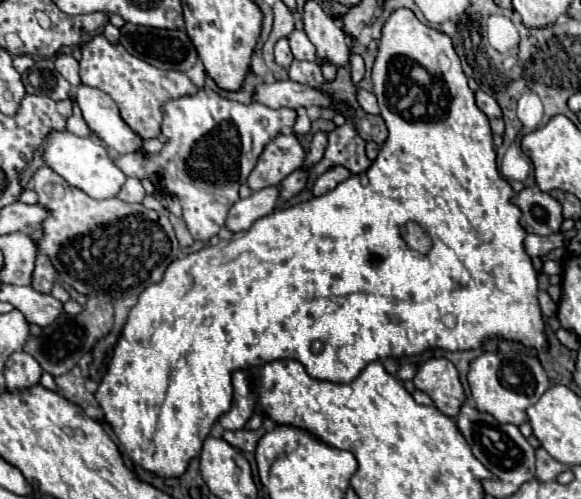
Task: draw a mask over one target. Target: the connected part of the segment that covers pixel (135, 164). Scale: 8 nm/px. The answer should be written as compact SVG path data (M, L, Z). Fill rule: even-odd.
M199 87L193 95L163 103L161 133L165 143L159 153L135 151L117 155L109 151L109 157L127 177L137 177L141 181L149 179L163 193L177 197L189 233L195 241L205 243L219 233L225 225L227 211L239 199L241 173L251 173L263 145L279 133L293 129L295 119L297 113L293 109L271 109L261 103L243 105L221 97L217 91ZM197 121L207 121L207 127Z

